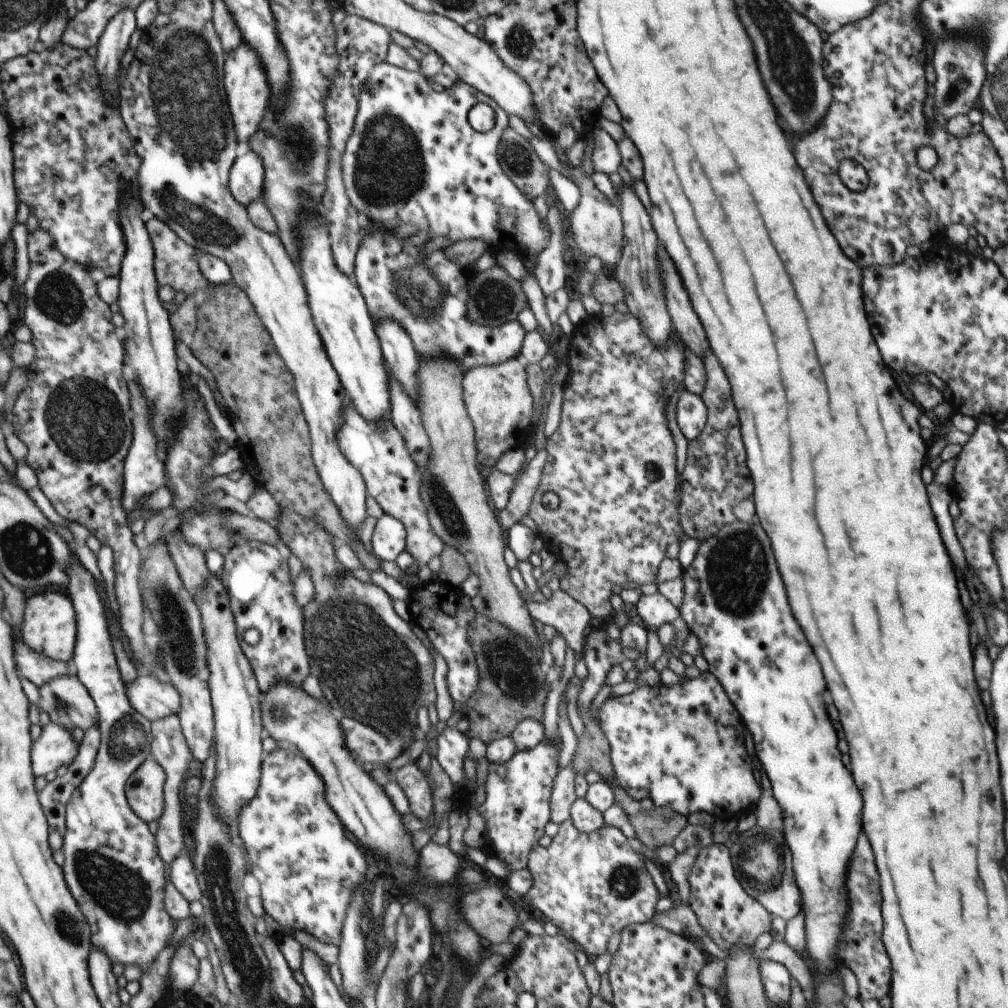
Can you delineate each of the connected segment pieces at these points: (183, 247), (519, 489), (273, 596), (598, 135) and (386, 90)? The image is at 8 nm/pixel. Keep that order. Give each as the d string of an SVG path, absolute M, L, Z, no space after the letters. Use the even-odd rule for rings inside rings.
M156 217L147 223L148 232L154 244L155 251L155 276L160 285L174 286L177 291L184 292L188 298L192 298L198 288L207 290L210 283L201 273L198 260L198 251L186 244L167 224Z
M540 448L534 458L530 459L530 462L520 472L520 475L515 478L507 505L497 514L498 522L503 530L510 530L516 523L527 520L532 499L539 487L547 460L546 449Z
M246 541L224 552L224 558L218 574L229 592L239 636L242 638L248 628L260 628L262 634L262 640L256 646L241 641L243 652L258 676L260 688L266 692L278 681L302 687L304 678L310 674L310 664L304 646L303 607L294 596L287 553L268 543Z
M600 127L594 130L594 143L589 149L594 172L612 174L621 165L621 154L612 136Z
M378 63L362 86L357 115L352 134L347 140L341 160L345 191L359 212L369 223L380 222L392 229L395 224L412 224L416 230L429 230L430 242L436 236L448 236L453 243L466 239L480 239L495 254L500 251L515 252L523 262L532 254L537 255L548 244L551 232L542 223L534 203L506 176L500 166L497 148L503 132L509 128L507 112L487 94L465 82L437 92L420 72ZM485 102L495 112L492 130L476 132L468 122L468 111L474 104Z

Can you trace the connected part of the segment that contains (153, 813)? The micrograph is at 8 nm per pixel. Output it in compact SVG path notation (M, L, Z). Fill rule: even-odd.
M152 759L136 772L136 780L128 784L127 800L132 800L132 808L136 808L141 819L152 822L162 818L166 810L166 780L166 770Z

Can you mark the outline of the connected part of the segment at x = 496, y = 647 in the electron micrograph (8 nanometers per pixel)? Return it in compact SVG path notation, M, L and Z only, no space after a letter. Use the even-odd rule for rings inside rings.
M476 613L468 625L468 638L474 651L480 671L479 686L476 692L462 705L461 712L469 722L464 734L471 740L478 738L489 745L499 738L511 736L515 726L524 719L543 722L543 712L548 690L545 668L542 666L542 652L533 649L529 642L520 635L513 633L500 621L486 615Z

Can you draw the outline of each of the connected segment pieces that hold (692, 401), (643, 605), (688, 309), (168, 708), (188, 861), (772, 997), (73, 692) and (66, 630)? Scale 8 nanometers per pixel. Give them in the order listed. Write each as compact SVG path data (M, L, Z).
M688 392L680 394L676 405L676 422L687 440L700 436L707 423L707 408L701 395Z
M661 593L642 595L634 606L634 613L644 622L646 630L658 634L658 630L665 624L672 624L680 611L670 603Z
M662 250L658 252L658 255L659 272L673 328L682 337L684 346L702 358L703 352L710 348L704 328L690 304L688 292L684 290L684 284L676 272L672 260L666 258L666 254Z
M141 673L125 687L132 706L148 720L177 715L182 708L181 694L169 680L161 681L152 674Z
M182 852L171 863L172 884L176 886L189 903L199 900L201 897L200 885L193 860L189 857L188 852Z
M761 961L761 981L770 1004L788 1007L790 1002L791 974L788 969L774 961Z
M64 675L60 678L52 679L50 683L39 687L41 696L40 709L48 712L50 720L64 725L70 732L73 728L87 728L97 726L99 722L99 709L95 704L95 699L91 696L90 690L78 676Z
M66 589L44 590L28 594L25 602L23 622L21 624L22 640L36 652L44 653L55 661L70 662L74 660L75 644L78 636L78 616L72 608L70 598L64 594Z

